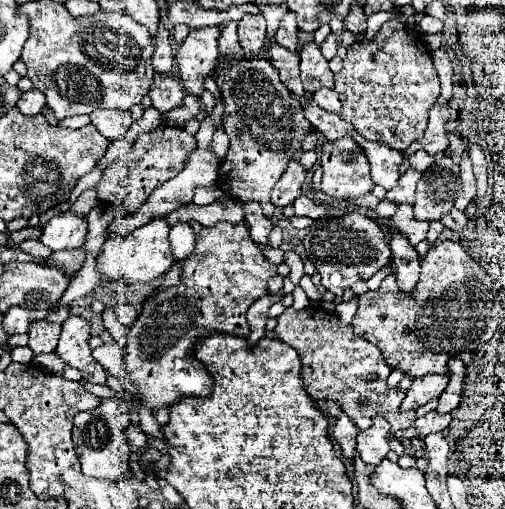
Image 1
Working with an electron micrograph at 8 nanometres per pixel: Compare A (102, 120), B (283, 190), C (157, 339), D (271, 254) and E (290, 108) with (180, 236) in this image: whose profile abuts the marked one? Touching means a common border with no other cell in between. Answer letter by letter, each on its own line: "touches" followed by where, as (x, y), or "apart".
A: apart
B: apart
C: touches (193, 249)
D: apart
E: apart

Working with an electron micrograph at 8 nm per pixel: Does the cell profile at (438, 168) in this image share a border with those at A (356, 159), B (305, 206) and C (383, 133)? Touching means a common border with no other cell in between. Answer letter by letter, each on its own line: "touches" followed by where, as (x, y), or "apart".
A: apart
B: apart
C: apart

